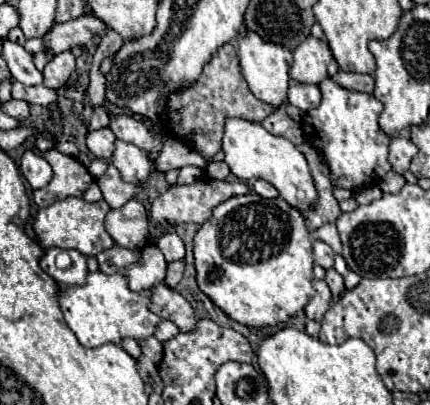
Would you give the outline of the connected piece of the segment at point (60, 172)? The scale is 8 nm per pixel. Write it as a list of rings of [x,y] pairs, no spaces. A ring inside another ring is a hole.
[[[34,147],[36,153],[40,153],[52,167],[54,177],[52,181],[34,191],[34,203],[38,207],[50,205],[52,199],[66,199],[66,197],[82,197],[84,191],[88,191],[88,187],[94,183],[94,177],[88,173],[88,169],[74,157],[70,155],[62,155],[60,151],[52,149],[48,153],[42,153]]]

